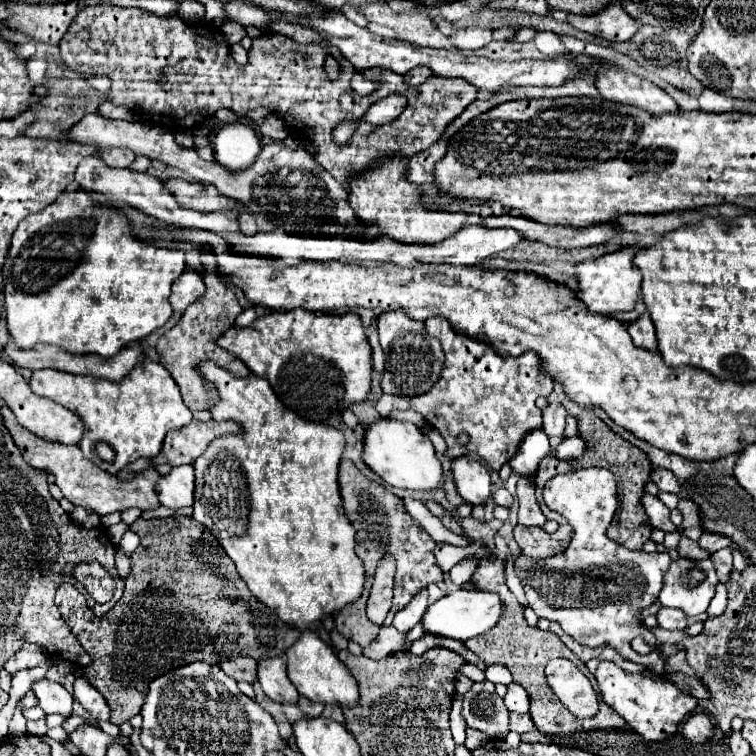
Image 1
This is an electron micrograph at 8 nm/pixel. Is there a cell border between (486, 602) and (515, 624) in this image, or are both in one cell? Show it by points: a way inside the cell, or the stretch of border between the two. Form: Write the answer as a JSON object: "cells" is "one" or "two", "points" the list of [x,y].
{"cells":"two","points":[[465,642],[494,629],[499,624],[501,617],[504,617],[506,613],[505,602],[499,597],[498,593],[481,591],[473,586]]}

